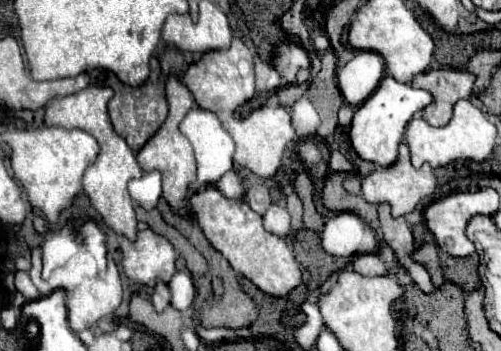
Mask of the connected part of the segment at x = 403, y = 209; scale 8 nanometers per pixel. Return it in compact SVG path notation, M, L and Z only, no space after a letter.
M400 145L400 153L394 165L390 167L378 167L374 173L370 173L364 183L362 183L362 195L368 203L388 203L392 207L392 215L400 217L400 215L408 215L416 209L416 205L432 195L436 189L436 177L432 173L430 165L422 165L420 169L414 169L410 163L410 153L408 153L408 145Z

